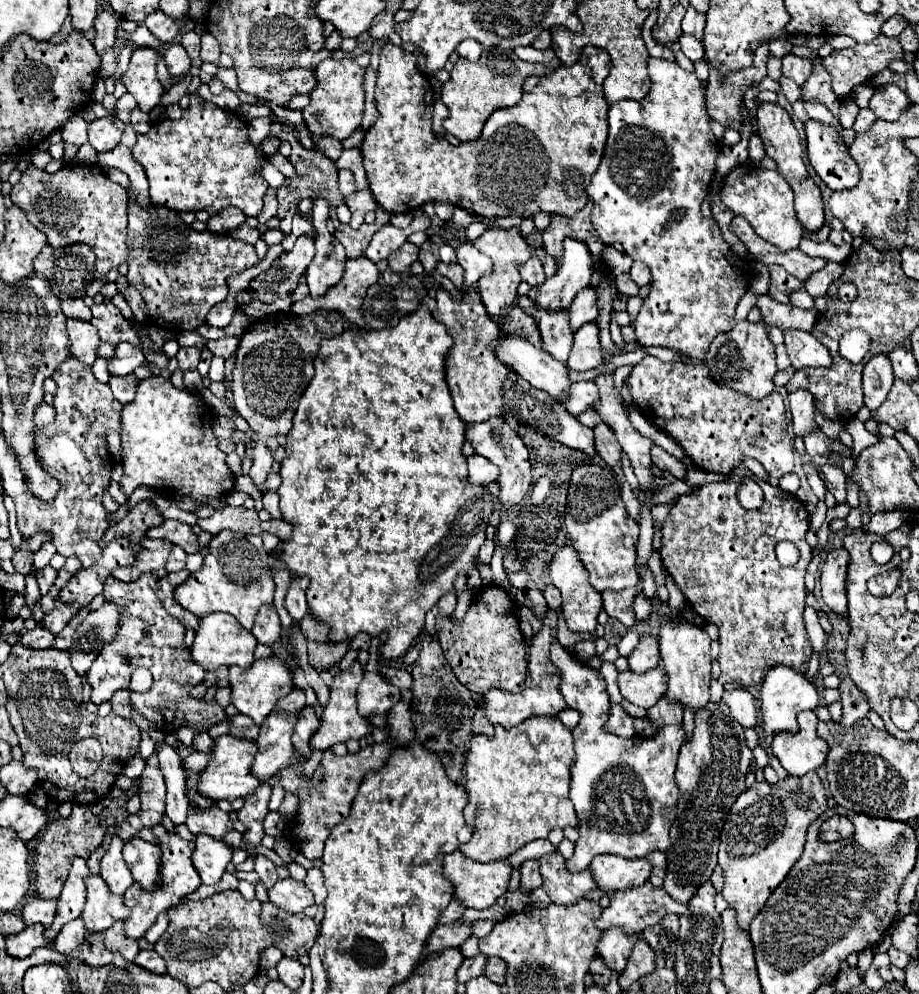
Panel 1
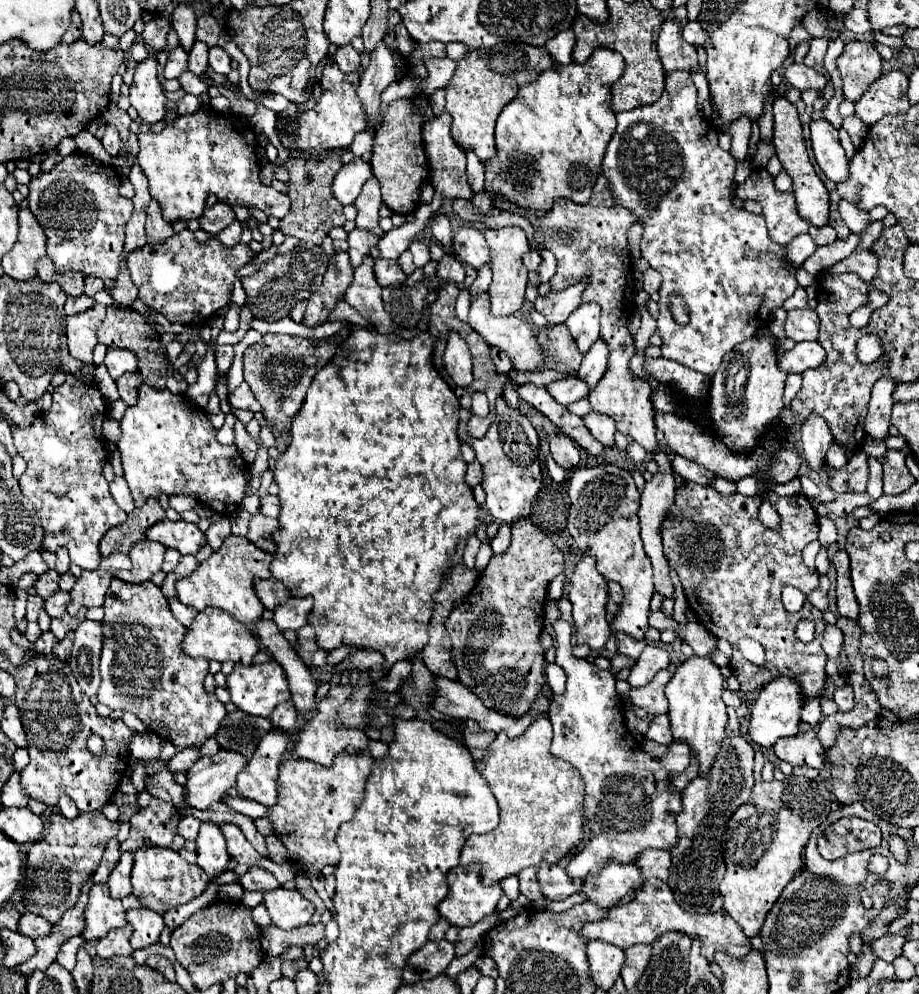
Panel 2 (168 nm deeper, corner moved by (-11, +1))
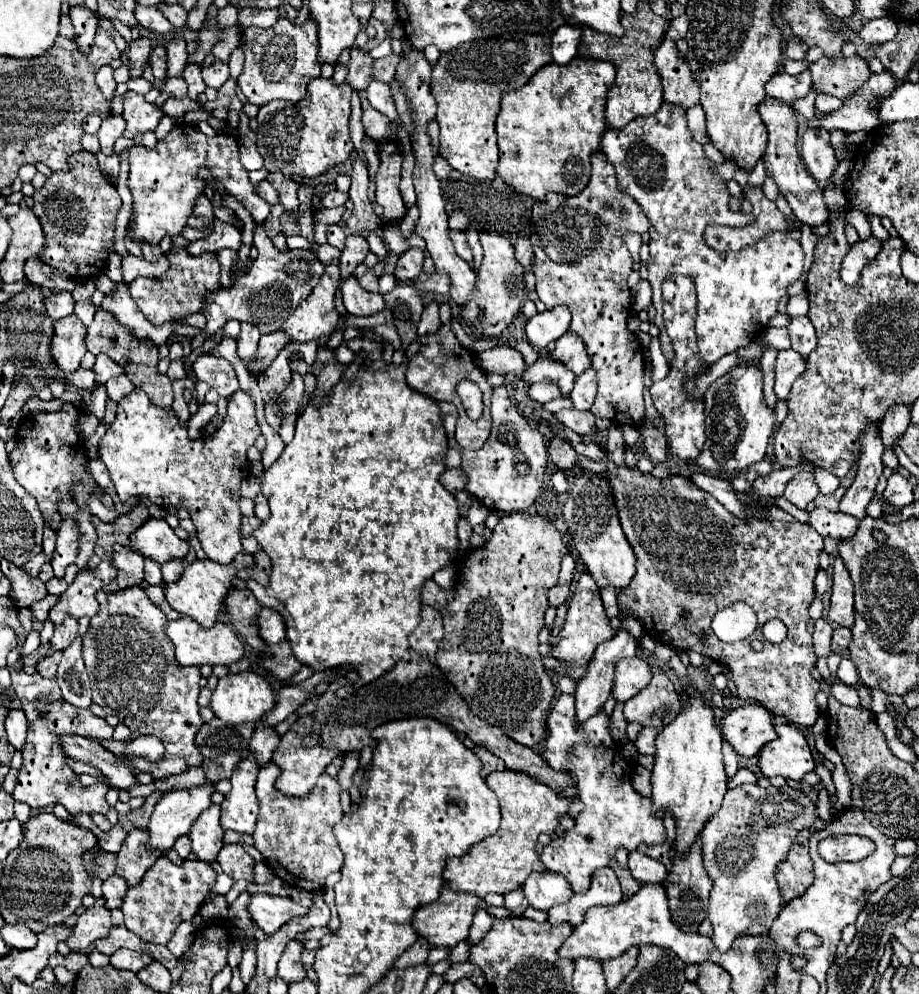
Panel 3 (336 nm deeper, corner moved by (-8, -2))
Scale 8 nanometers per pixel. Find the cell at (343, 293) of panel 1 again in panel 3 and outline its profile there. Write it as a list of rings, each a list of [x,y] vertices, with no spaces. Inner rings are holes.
[[[349,277],[347,281],[341,283],[341,293],[343,293],[343,303],[349,315],[369,317],[377,311],[383,311],[385,307],[385,299],[379,293],[369,293],[361,289],[355,277]]]

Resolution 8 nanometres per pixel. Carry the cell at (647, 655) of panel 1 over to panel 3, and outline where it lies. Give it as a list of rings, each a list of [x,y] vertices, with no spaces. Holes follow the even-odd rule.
[[[631,657],[631,659],[621,659],[617,663],[617,675],[613,681],[613,699],[617,703],[625,703],[633,695],[637,695],[643,687],[647,687],[651,681],[651,669],[645,659],[641,657]]]

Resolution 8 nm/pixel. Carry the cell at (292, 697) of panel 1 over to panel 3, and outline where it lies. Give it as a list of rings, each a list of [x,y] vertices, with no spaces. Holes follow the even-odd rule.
[[[261,725],[261,727],[257,727],[257,731],[251,739],[251,753],[255,755],[259,765],[265,765],[271,761],[271,755],[277,745],[279,745],[279,735],[275,733],[275,729]]]

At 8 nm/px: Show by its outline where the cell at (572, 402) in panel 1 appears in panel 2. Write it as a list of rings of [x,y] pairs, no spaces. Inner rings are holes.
[[[570,378],[570,380],[564,380],[564,382],[554,382],[554,384],[548,384],[546,388],[564,406],[574,404],[574,402],[578,402],[578,400],[582,400],[582,398],[586,398],[590,394],[590,386],[584,384],[584,380],[580,380],[580,378]]]

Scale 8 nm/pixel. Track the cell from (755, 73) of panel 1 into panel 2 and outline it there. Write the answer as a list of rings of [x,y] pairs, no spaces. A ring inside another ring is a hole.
[[[742,116],[740,120],[732,120],[728,132],[732,134],[732,156],[736,160],[744,160],[746,154],[748,154],[748,140],[750,140],[750,134],[752,134],[752,128],[750,128],[750,120],[746,116]]]

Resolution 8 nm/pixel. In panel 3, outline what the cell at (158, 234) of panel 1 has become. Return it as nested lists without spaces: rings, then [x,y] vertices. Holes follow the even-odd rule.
[[[185,249],[173,253],[167,253],[171,269],[161,275],[159,279],[145,279],[145,277],[137,277],[131,285],[131,297],[137,303],[139,311],[147,317],[147,321],[151,325],[163,325],[167,321],[175,321],[175,319],[183,319],[191,313],[199,313],[203,307],[203,297],[205,293],[217,291],[219,285],[219,263],[217,263],[217,255],[215,253],[205,253],[201,257],[191,257]]]

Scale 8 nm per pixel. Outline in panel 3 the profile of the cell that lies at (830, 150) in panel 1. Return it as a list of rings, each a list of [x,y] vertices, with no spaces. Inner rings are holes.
[[[807,129],[801,139],[801,157],[817,181],[829,179],[837,167],[837,157],[829,143],[829,131]]]

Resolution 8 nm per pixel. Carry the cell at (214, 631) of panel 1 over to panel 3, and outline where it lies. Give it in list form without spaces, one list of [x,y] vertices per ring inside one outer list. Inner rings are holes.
[[[181,617],[177,621],[169,621],[165,627],[165,635],[175,645],[175,659],[179,665],[189,667],[201,667],[201,665],[231,665],[243,657],[243,643],[235,635],[235,631],[227,625],[217,621],[215,627],[203,629],[199,623],[195,623],[189,617]]]

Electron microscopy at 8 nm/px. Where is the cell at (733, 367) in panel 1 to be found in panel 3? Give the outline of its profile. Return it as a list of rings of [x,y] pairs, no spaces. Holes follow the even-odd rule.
[[[741,363],[733,367],[725,377],[715,379],[707,391],[705,391],[705,435],[707,441],[703,445],[701,455],[697,457],[697,463],[703,471],[707,471],[713,477],[725,477],[733,471],[743,471],[749,465],[761,461],[767,455],[769,437],[773,435],[773,411],[763,403],[763,373],[753,363]]]

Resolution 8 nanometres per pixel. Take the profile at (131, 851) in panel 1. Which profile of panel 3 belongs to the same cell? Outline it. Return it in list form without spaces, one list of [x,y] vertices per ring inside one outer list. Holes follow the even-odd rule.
[[[159,857],[157,863],[145,873],[145,879],[137,887],[127,889],[127,897],[121,907],[125,915],[125,927],[143,941],[167,945],[177,925],[187,915],[189,919],[197,915],[199,907],[203,905],[203,899],[207,897],[211,885],[215,883],[215,877],[217,875],[209,867],[209,863],[187,859],[181,865],[175,865],[167,857]]]

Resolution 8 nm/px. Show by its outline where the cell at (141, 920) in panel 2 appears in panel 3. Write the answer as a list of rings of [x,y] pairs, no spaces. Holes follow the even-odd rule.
[[[121,949],[121,951],[115,951],[111,957],[109,957],[109,963],[111,967],[115,969],[121,969],[121,971],[133,971],[133,973],[139,973],[143,967],[147,967],[153,959],[147,955],[147,953],[135,953],[135,951],[129,951],[129,949]]]

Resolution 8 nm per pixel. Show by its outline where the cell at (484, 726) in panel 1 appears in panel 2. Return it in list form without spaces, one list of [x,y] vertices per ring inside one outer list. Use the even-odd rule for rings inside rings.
[[[473,720],[466,721],[464,728],[465,745],[471,752],[473,757],[479,757],[483,751],[487,750],[490,744],[496,738],[496,733],[488,732],[479,727]]]

